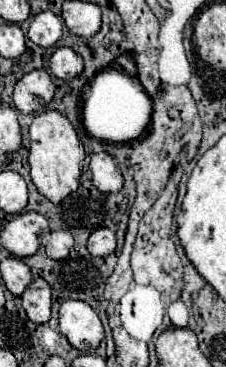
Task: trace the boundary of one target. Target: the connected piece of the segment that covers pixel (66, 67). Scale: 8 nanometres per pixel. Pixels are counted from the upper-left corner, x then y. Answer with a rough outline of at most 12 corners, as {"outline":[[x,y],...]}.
{"outline":[[57,48],[49,60],[59,80],[83,72],[83,58],[71,48]]}

